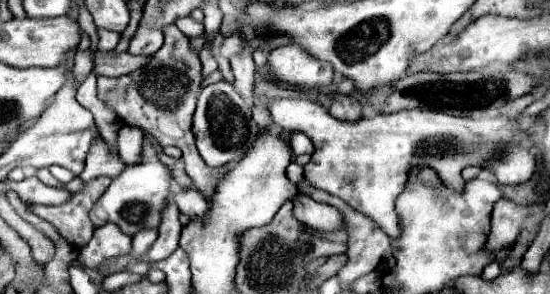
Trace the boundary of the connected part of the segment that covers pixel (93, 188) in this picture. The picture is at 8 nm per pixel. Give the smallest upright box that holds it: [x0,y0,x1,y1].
[32,177,110,249]

